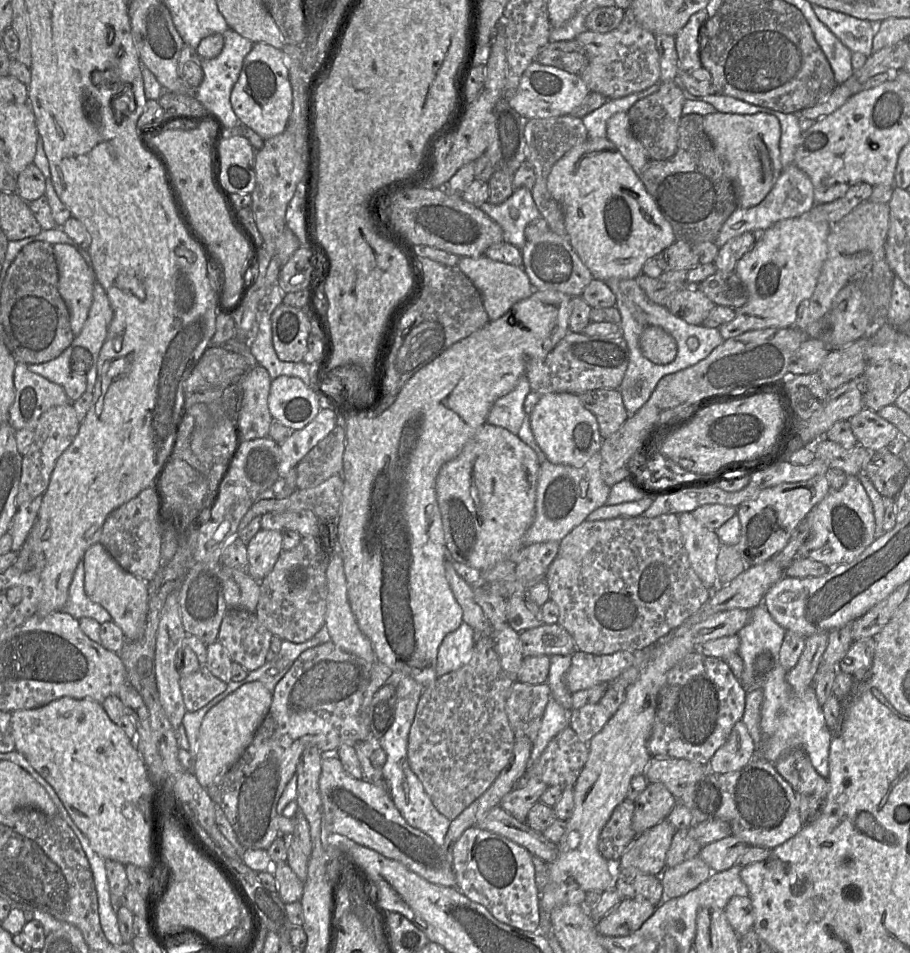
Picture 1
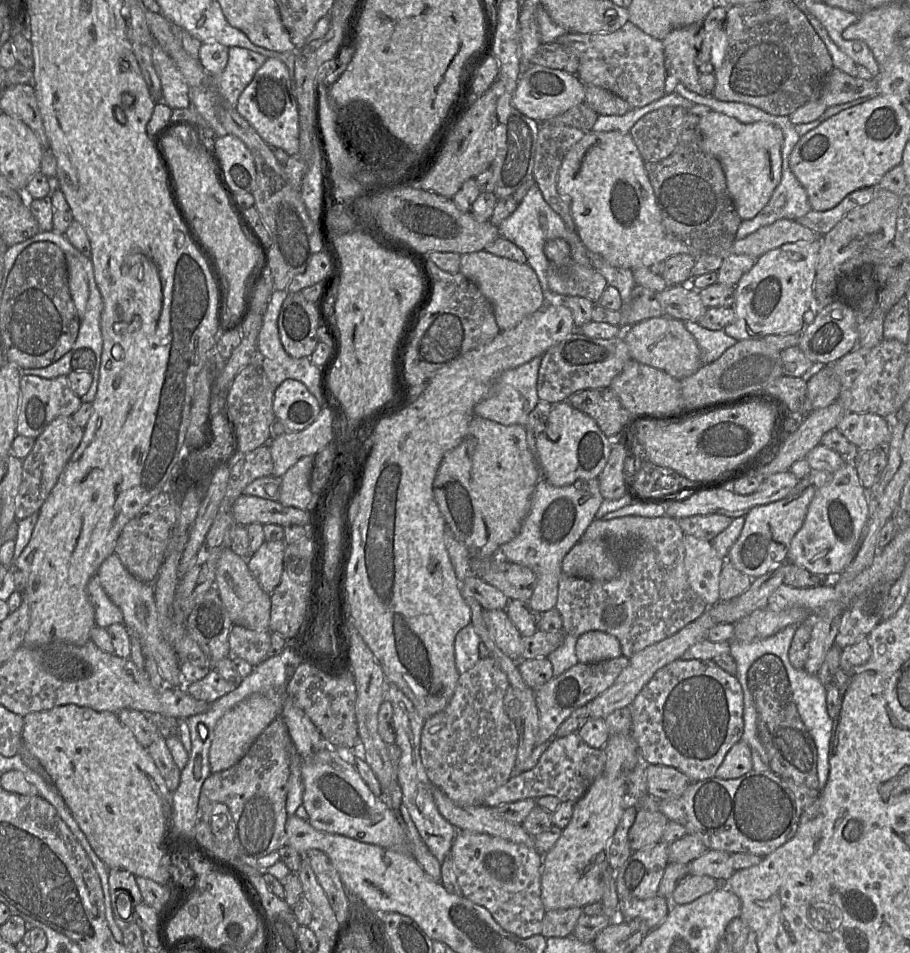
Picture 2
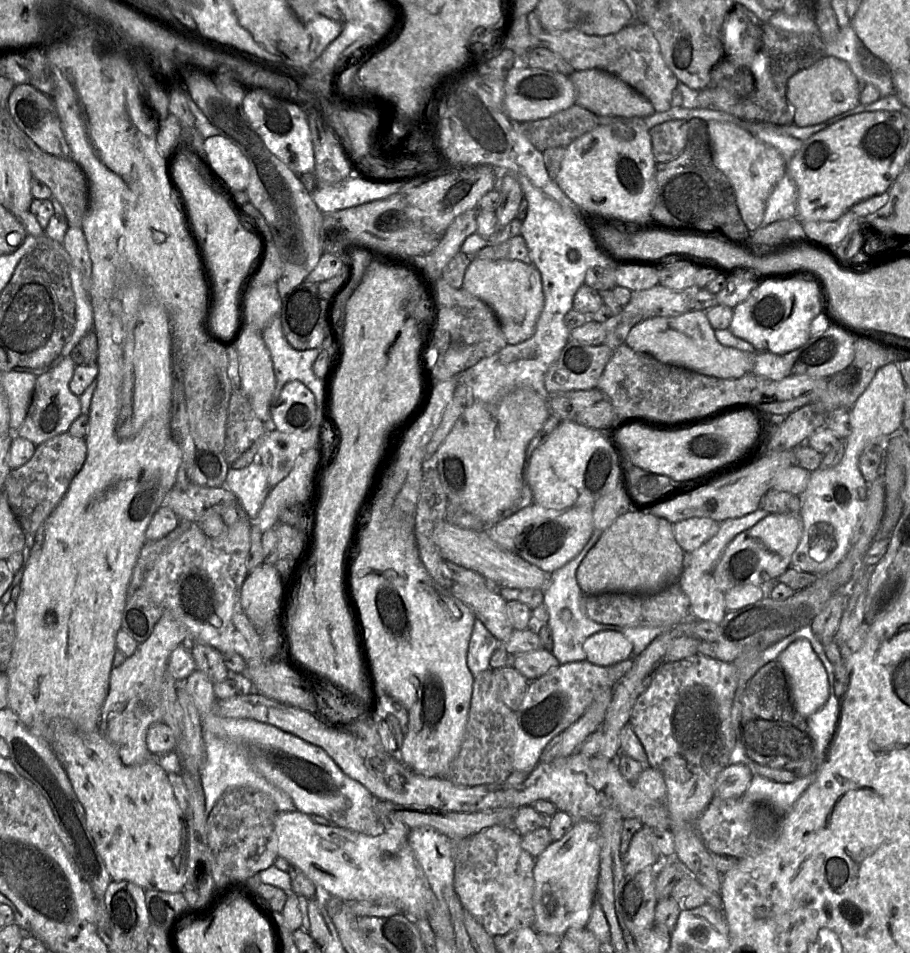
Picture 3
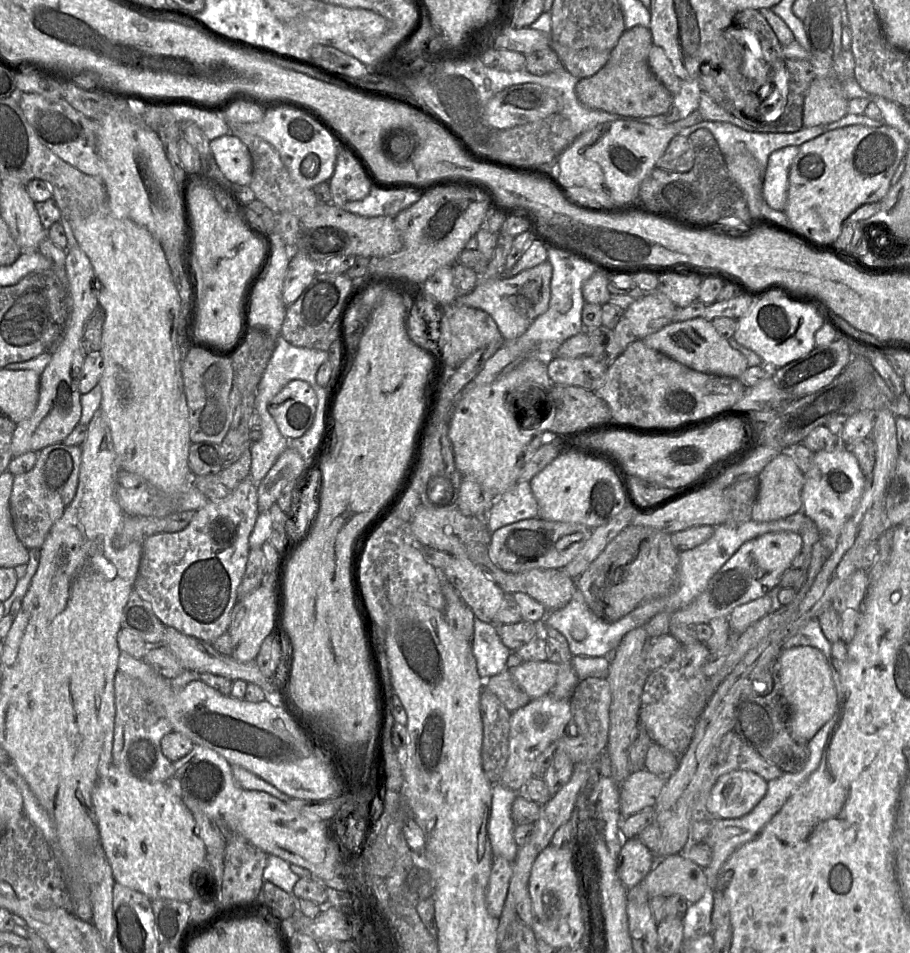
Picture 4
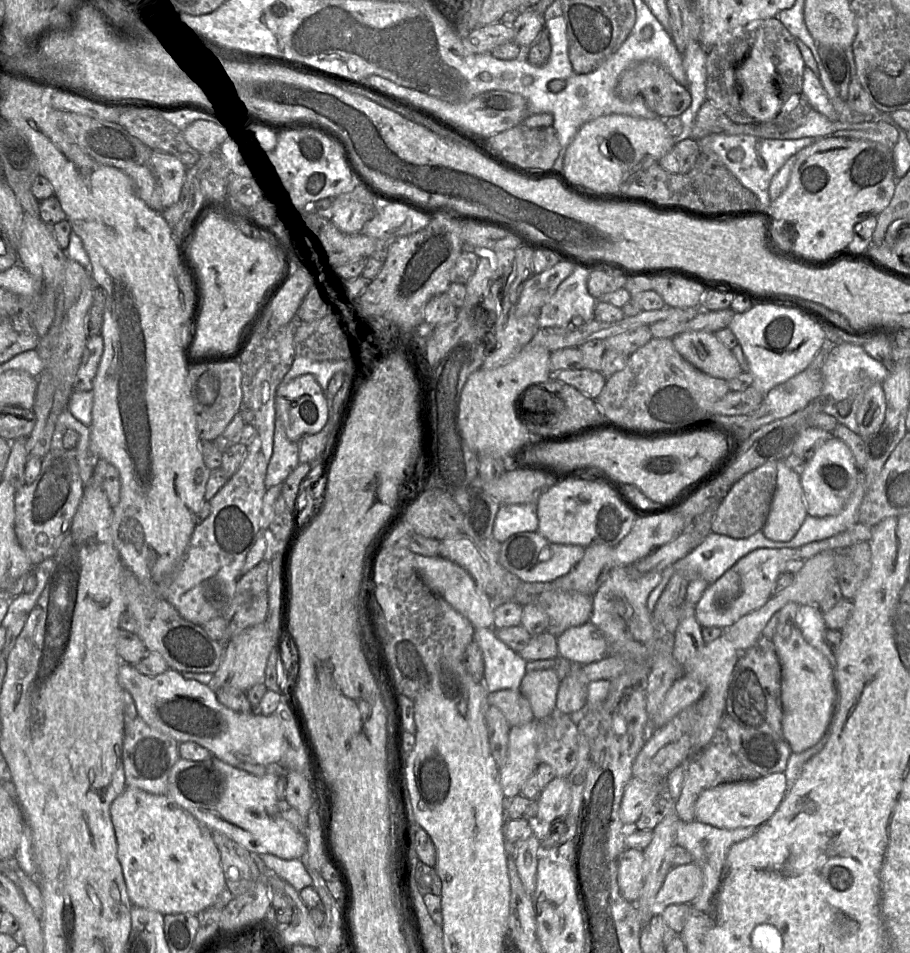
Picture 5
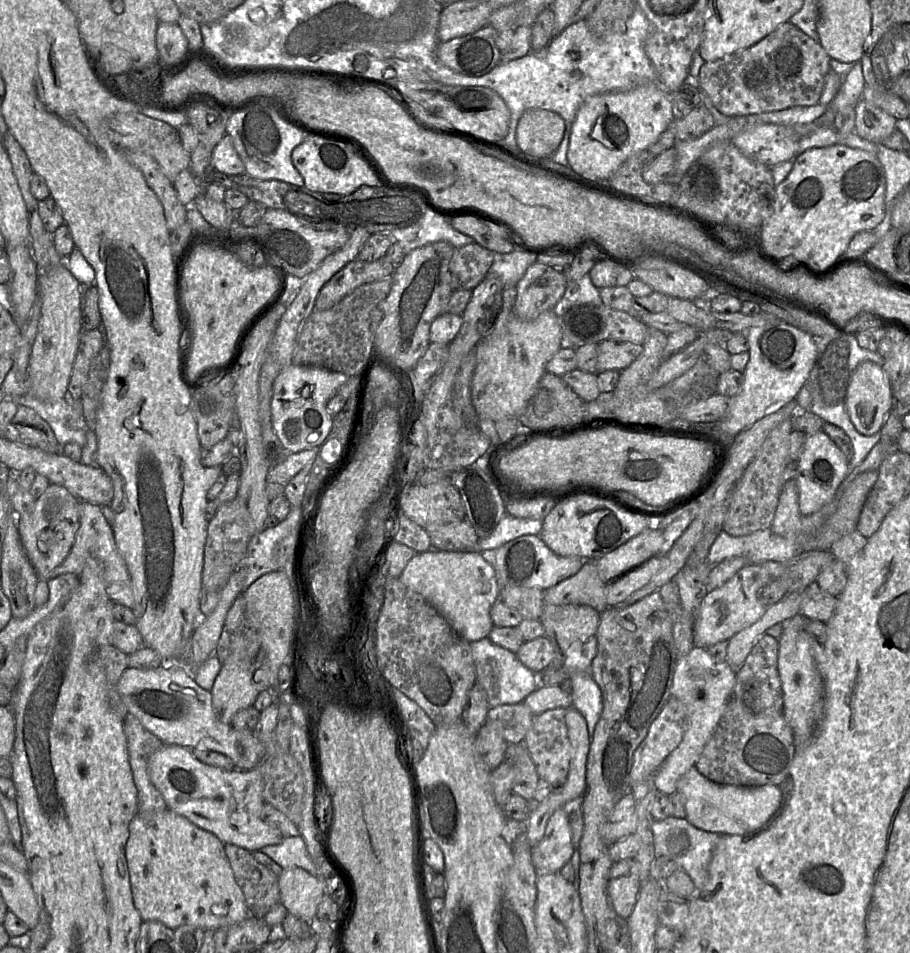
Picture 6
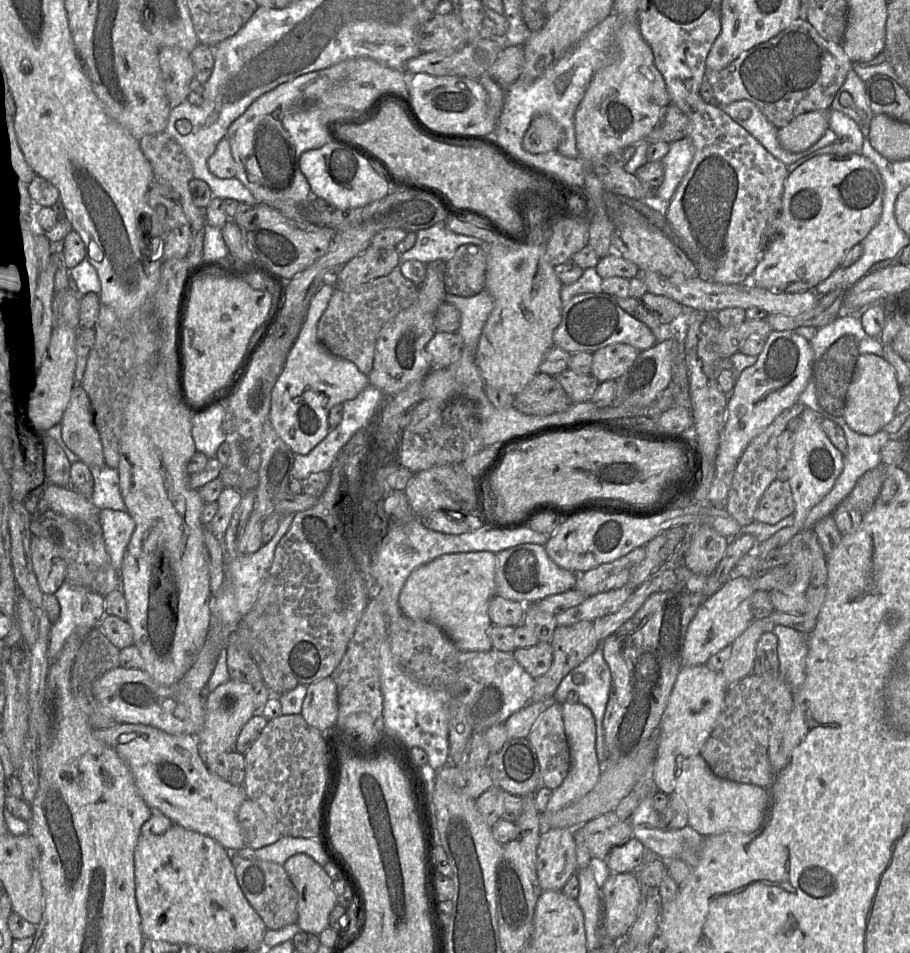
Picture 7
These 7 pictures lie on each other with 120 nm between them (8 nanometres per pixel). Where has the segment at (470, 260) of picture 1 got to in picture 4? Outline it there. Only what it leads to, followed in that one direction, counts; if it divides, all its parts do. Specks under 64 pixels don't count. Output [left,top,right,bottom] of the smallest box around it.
[455,261,552,341]

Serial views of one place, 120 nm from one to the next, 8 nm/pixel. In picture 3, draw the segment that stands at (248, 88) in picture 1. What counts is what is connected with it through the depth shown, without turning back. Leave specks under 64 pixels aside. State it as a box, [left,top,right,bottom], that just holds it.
[241,88,315,175]

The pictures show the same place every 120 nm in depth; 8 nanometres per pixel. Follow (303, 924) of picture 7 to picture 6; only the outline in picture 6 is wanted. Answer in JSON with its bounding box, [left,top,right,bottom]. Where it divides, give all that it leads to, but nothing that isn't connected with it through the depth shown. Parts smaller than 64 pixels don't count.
[279,867,326,922]

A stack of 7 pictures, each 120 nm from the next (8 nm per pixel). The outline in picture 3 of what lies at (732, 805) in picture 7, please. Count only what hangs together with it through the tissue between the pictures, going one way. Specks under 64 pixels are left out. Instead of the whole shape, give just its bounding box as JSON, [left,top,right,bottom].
[714,763,754,799]

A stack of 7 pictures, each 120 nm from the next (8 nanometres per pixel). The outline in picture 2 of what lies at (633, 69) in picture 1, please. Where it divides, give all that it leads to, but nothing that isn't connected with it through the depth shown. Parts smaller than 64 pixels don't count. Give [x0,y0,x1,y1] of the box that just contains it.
[553,20,666,108]

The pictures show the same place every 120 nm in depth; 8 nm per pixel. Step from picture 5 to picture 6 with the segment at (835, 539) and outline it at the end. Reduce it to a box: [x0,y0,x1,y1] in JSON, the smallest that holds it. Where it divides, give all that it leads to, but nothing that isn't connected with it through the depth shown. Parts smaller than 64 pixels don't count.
[694,563,772,649]

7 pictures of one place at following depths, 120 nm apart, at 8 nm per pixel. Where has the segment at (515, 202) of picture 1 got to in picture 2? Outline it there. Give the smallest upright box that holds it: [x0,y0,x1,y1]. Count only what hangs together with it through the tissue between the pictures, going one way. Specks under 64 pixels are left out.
[498,184,566,290]

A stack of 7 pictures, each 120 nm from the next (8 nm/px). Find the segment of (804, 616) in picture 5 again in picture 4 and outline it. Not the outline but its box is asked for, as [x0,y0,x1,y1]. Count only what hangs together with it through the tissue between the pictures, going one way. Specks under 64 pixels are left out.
[781,619,836,680]

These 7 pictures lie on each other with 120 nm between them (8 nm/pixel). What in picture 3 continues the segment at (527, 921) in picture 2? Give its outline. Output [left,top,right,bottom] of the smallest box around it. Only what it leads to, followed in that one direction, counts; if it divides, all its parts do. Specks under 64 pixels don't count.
[454,824,535,936]

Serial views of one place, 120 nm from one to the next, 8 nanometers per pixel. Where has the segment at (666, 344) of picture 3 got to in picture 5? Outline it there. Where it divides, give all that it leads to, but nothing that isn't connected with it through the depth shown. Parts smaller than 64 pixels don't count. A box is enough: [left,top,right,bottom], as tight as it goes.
[671,331,742,381]

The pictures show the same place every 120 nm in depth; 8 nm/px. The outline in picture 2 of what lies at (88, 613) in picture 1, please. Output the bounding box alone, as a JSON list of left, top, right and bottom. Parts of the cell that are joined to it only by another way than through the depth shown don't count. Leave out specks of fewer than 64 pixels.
[87,575,123,628]

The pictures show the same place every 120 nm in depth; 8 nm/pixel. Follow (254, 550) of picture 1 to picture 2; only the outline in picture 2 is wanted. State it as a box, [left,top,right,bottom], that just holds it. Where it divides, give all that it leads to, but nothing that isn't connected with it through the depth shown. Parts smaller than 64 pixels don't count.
[246,540,286,594]

